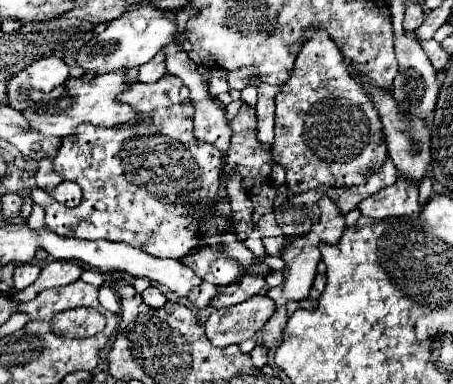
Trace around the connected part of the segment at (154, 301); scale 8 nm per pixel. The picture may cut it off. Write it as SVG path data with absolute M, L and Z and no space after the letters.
M150 286L142 292L142 300L152 306L152 308L162 308L166 304L166 296L156 288L156 286Z

